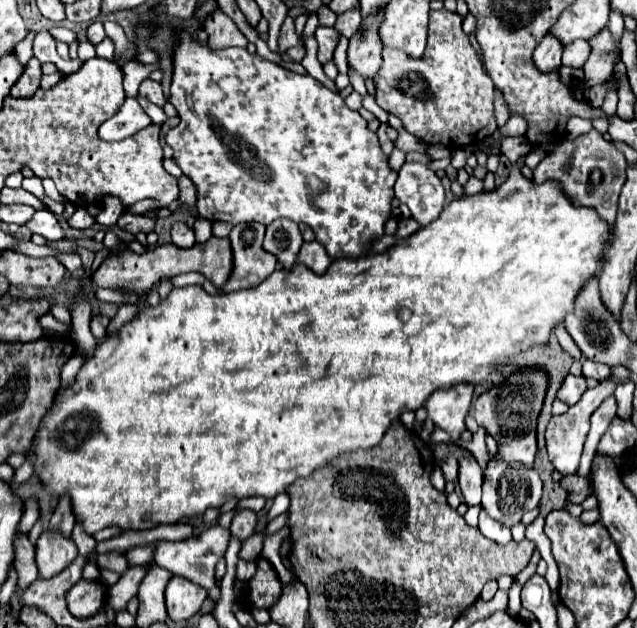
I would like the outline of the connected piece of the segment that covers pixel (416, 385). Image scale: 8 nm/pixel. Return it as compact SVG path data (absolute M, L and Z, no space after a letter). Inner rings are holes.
M514 167L510 177L498 189L454 199L444 209L440 219L422 227L412 237L400 239L400 243L388 251L372 257L366 255L358 259L332 261L324 275L316 275L298 263L292 273L284 273L284 269L274 271L258 287L240 289L228 295L210 297L198 285L172 289L172 293L162 299L158 307L142 309L134 319L122 325L116 335L108 335L84 361L74 383L70 387L58 389L54 403L42 417L28 449L28 453L36 453L36 461L32 465L34 475L50 497L62 499L68 493L72 513L88 535L114 525L122 531L144 531L162 523L174 525L180 519L204 513L208 507L220 507L228 499L244 499L254 495L272 499L282 493L296 477L308 477L320 469L320 465L328 465L332 457L346 451L376 447L396 417L400 417L406 409L416 411L422 407L436 389L446 389L456 383L480 383L504 359L528 349L532 341L546 343L554 325L562 323L564 313L572 309L572 301L576 299L580 285L600 269L602 261L598 261L598 257L604 257L610 237L610 227L596 217L594 209L572 207L572 203L560 191L560 185L534 185L530 179L522 177L518 167Z

